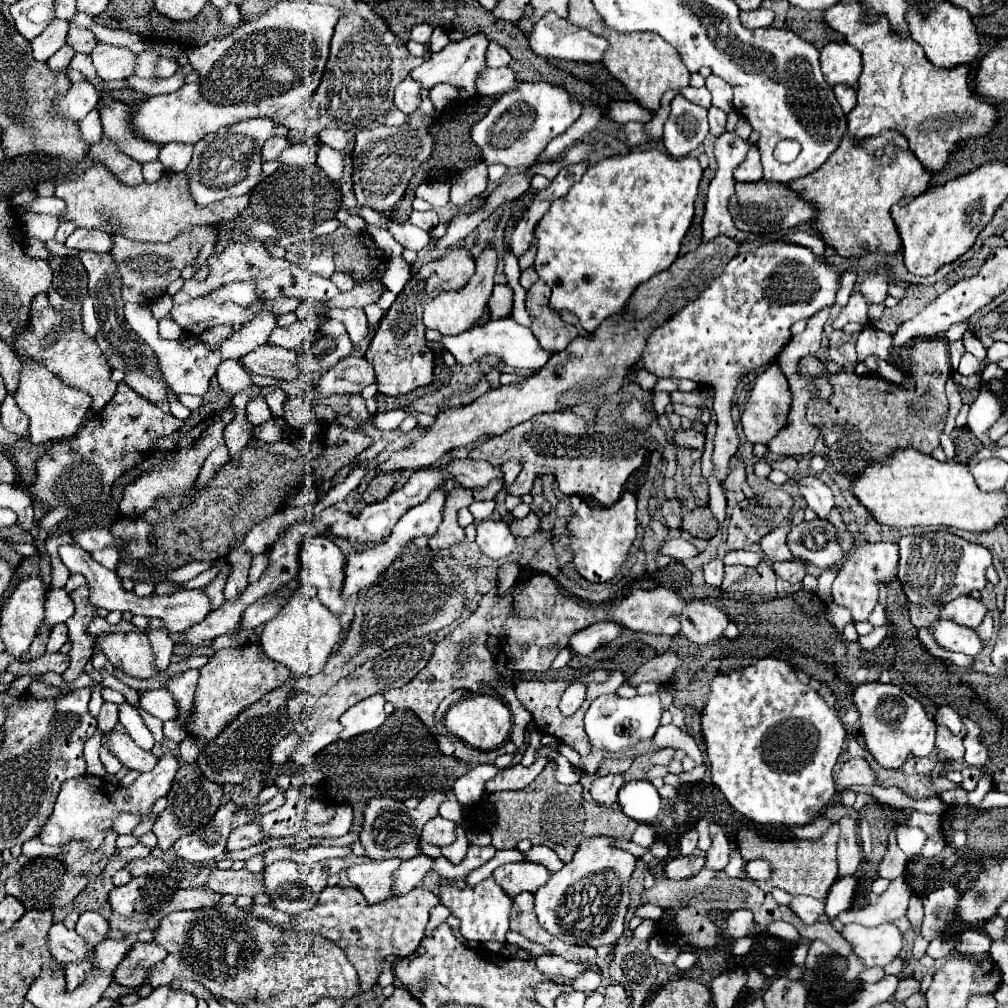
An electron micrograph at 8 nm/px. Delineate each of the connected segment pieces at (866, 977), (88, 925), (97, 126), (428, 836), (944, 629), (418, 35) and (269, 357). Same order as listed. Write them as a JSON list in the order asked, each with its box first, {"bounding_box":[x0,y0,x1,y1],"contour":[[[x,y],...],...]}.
[{"bounding_box":[859,966,885,982],"contour":[[[873,966],[873,968],[865,968],[865,970],[859,974],[859,980],[861,980],[861,982],[879,982],[883,976],[885,976],[883,968]]]},{"bounding_box":[77,912,110,945],"contour":[[[83,912],[77,920],[77,934],[85,938],[85,942],[98,945],[106,938],[106,934],[110,927],[107,923],[107,918],[97,914],[97,912]]]},{"bounding_box":[77,110,103,144],"contour":[[[91,110],[89,116],[85,116],[83,120],[79,120],[77,124],[79,124],[81,138],[87,144],[97,144],[101,140],[103,132],[101,132],[101,122],[99,122],[99,110]]]},{"bounding_box":[421,816,455,846],"contour":[[[437,816],[433,820],[429,820],[423,828],[423,836],[421,840],[425,842],[431,842],[435,846],[447,846],[447,844],[453,844],[455,842],[455,822],[443,818],[443,816]]]},{"bounding_box":[927,620,983,656],"contour":[[[933,620],[927,628],[937,646],[945,650],[963,652],[969,656],[977,656],[983,650],[983,642],[977,638],[975,630],[969,630],[967,626],[957,626],[949,620]]]},{"bounding_box":[411,24,433,44],"contour":[[[417,24],[417,26],[411,30],[411,38],[413,38],[415,42],[423,42],[423,44],[429,42],[431,34],[433,34],[433,26],[431,26],[431,24]]]},{"bounding_box":[245,344,299,380],"contour":[[[265,344],[245,358],[251,372],[271,376],[277,380],[295,380],[299,376],[297,353],[278,346]]]}]

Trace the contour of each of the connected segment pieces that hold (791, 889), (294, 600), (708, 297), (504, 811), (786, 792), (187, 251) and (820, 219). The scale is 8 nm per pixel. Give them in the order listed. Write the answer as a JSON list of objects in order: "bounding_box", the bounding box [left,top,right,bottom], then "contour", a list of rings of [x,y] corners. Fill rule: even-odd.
[{"bounding_box":[737,824,839,898],"contour":[[[831,824],[829,830],[817,840],[763,840],[751,828],[743,828],[737,834],[737,848],[743,860],[763,858],[773,866],[773,886],[789,892],[789,894],[807,894],[813,898],[825,898],[829,886],[837,880],[837,838],[839,826]]]},{"bounding_box":[259,586,343,676],"contour":[[[301,586],[289,598],[285,608],[263,626],[259,646],[271,660],[285,664],[291,670],[291,674],[301,676],[301,674],[317,674],[341,640],[343,630],[339,624],[339,616],[331,614],[319,602],[317,590],[313,590],[311,586]]]},{"bounding_box":[643,240,839,482],"contour":[[[773,240],[773,242],[765,242],[765,244],[759,246],[755,252],[747,252],[747,254],[735,256],[735,258],[725,266],[723,274],[717,276],[717,278],[701,292],[701,296],[699,296],[697,300],[693,300],[689,306],[685,306],[685,308],[683,308],[681,312],[677,312],[667,324],[663,324],[661,328],[653,330],[653,334],[649,336],[647,348],[645,348],[645,352],[643,352],[643,366],[645,366],[651,374],[655,374],[657,378],[689,378],[689,380],[693,380],[693,382],[699,384],[699,386],[713,386],[715,392],[717,392],[717,394],[715,394],[715,404],[713,404],[715,414],[717,414],[717,434],[715,434],[715,450],[713,450],[711,462],[713,462],[715,472],[717,472],[717,478],[719,478],[721,482],[727,478],[729,460],[731,460],[735,454],[739,454],[739,450],[741,450],[741,438],[739,438],[737,428],[735,428],[735,422],[733,422],[733,418],[731,418],[731,400],[733,400],[733,392],[735,392],[739,380],[741,380],[745,374],[749,374],[751,370],[761,368],[761,366],[765,366],[765,364],[771,364],[771,362],[777,358],[777,354],[783,350],[781,346],[785,346],[785,344],[791,340],[791,332],[789,332],[791,324],[797,322],[797,320],[801,320],[801,318],[811,318],[811,316],[813,316],[815,312],[819,312],[821,308],[831,306],[831,304],[835,302],[837,290],[839,290],[839,274],[833,270],[833,266],[829,266],[827,262],[819,262],[809,248],[803,248],[803,246],[799,246],[799,244],[787,244],[787,242],[781,242],[781,240]]]},{"bounding_box":[489,760,639,862],"contour":[[[551,760],[549,766],[545,766],[545,770],[535,778],[531,786],[515,792],[495,792],[489,796],[497,814],[497,822],[491,828],[491,844],[497,850],[517,848],[517,844],[523,838],[529,838],[533,844],[543,844],[555,850],[563,862],[569,862],[583,838],[603,835],[631,840],[639,824],[637,820],[627,818],[619,810],[585,802],[581,798],[581,784],[559,784],[555,780],[555,768],[557,764]]]},{"bounding_box":[701,658,845,826],"contour":[[[763,658],[733,674],[715,676],[701,726],[713,784],[745,818],[757,824],[803,826],[819,816],[835,796],[833,768],[845,750],[845,728],[835,708],[829,708],[809,684],[799,682],[787,662]]]},{"bounding_box":[111,226,217,304],"contour":[[[209,226],[185,230],[171,242],[163,242],[163,244],[161,242],[135,242],[135,240],[129,240],[123,236],[115,236],[111,254],[115,258],[115,264],[117,264],[121,280],[123,280],[123,290],[121,290],[123,302],[139,302],[139,304],[155,302],[159,296],[165,294],[167,286],[181,276],[181,270],[197,258],[197,252],[209,240],[213,240],[213,242],[217,240],[217,234],[211,234]]]},{"bounding_box":[787,130,931,258],"contour":[[[885,130],[859,146],[845,136],[841,146],[833,152],[833,158],[829,158],[821,170],[797,178],[787,186],[815,206],[817,214],[813,218],[813,228],[827,246],[835,248],[841,258],[861,258],[863,252],[899,254],[901,240],[889,210],[903,198],[923,194],[929,182],[931,174],[927,174],[921,162],[909,154],[907,140],[893,130]]]}]

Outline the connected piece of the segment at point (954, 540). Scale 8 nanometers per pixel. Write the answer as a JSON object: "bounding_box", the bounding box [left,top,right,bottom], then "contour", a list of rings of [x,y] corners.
{"bounding_box":[899,530,991,606],"contour":[[[947,530],[919,536],[903,536],[899,540],[899,578],[907,598],[919,606],[947,604],[973,590],[983,590],[985,568],[991,566],[991,552],[975,542],[967,542]]]}

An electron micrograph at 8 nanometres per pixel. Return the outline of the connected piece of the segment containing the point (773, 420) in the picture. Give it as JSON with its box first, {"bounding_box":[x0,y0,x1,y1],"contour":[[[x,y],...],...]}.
{"bounding_box":[743,364,791,444],"contour":[[[771,364],[763,374],[757,376],[755,386],[751,390],[751,398],[747,400],[745,408],[743,408],[743,432],[747,436],[749,442],[753,444],[767,444],[771,438],[775,438],[789,422],[789,412],[791,412],[791,390],[787,384],[787,378],[781,374],[781,370]]]}

